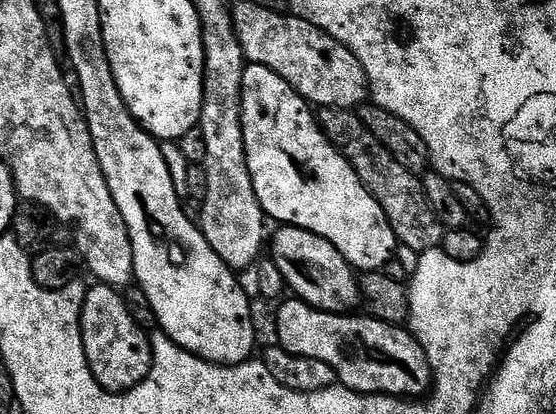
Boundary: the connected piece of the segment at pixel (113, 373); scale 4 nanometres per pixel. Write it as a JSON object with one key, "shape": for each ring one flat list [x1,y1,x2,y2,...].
{"shape":[[106,283,91,286,82,306,82,340,88,365,94,379,106,391,130,391,148,377,154,358,147,332,138,328,128,304,122,300,123,292]]}

